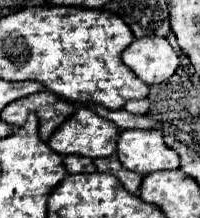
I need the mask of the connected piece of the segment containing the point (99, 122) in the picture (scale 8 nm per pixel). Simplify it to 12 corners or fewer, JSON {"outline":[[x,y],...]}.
{"outline":[[79,106],[47,140],[61,156],[107,158],[119,128]]}

